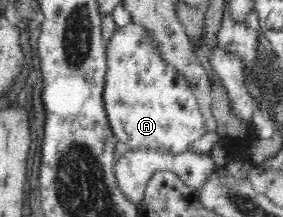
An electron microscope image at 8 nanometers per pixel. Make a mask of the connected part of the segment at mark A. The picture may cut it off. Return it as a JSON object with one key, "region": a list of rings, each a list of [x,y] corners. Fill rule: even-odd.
{"region":[[[133,24],[127,25],[125,29],[116,29],[109,42],[104,100],[114,136],[127,143],[130,149],[155,148],[173,153],[190,151],[191,144],[207,133],[199,104],[188,81],[161,60],[159,52],[148,43],[143,32]]]}

